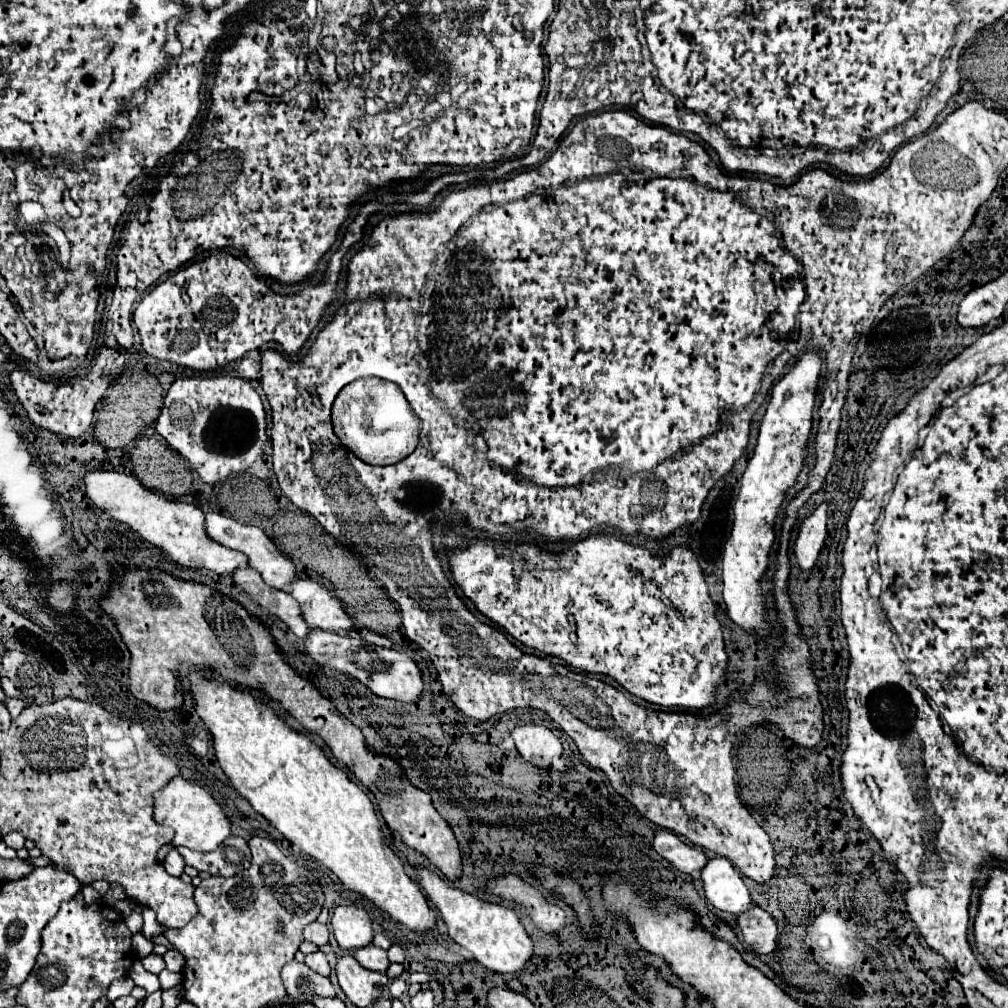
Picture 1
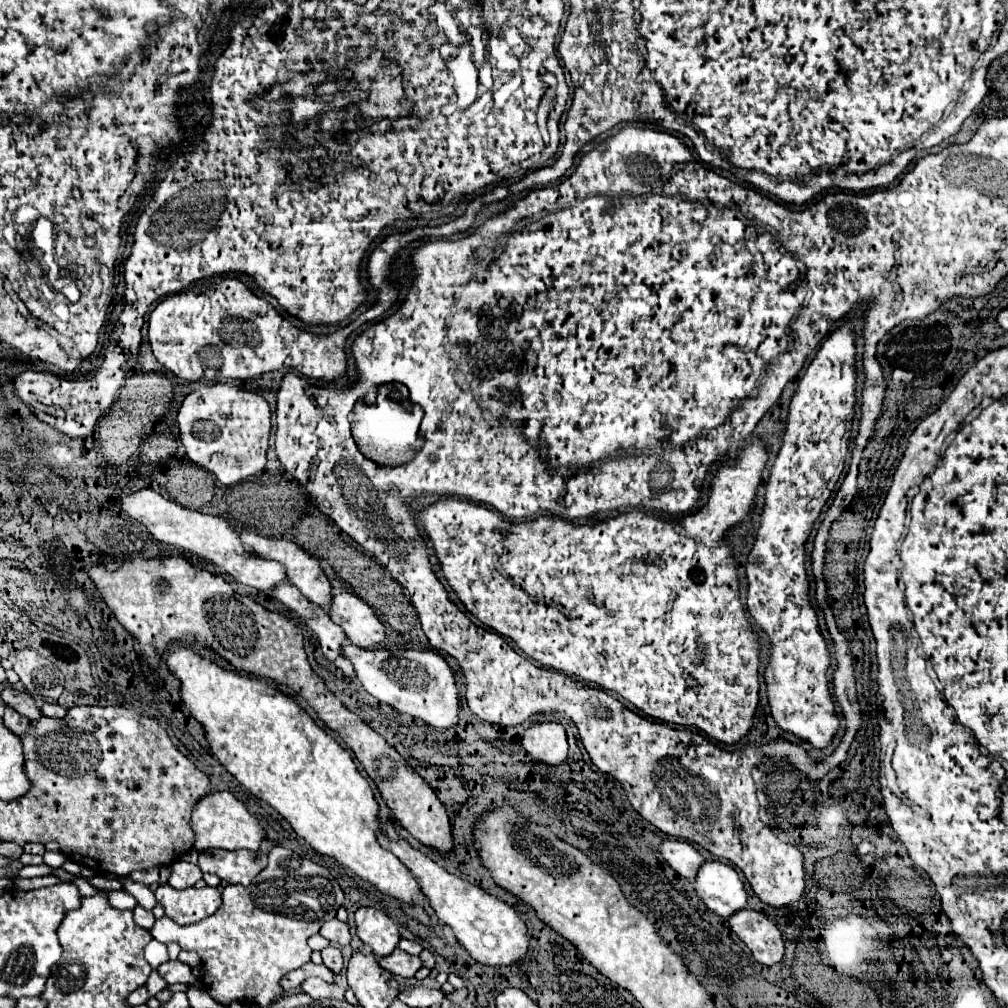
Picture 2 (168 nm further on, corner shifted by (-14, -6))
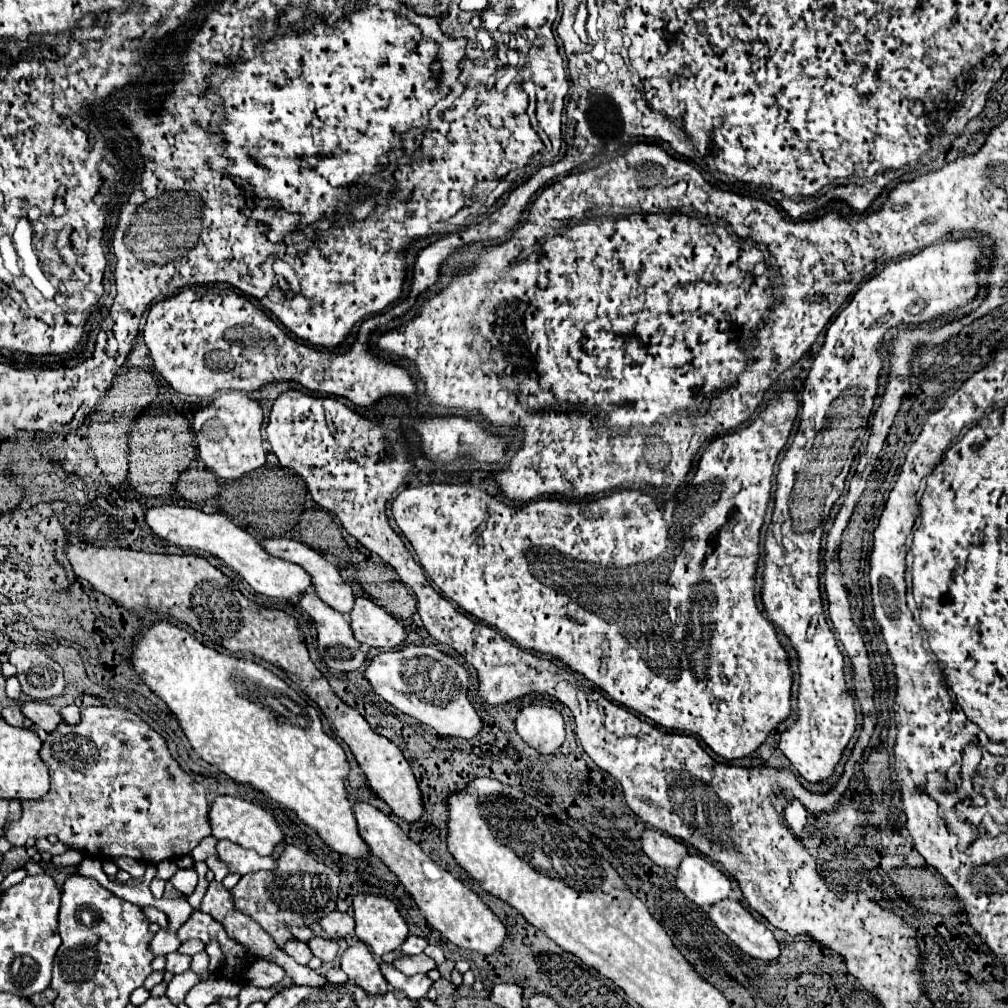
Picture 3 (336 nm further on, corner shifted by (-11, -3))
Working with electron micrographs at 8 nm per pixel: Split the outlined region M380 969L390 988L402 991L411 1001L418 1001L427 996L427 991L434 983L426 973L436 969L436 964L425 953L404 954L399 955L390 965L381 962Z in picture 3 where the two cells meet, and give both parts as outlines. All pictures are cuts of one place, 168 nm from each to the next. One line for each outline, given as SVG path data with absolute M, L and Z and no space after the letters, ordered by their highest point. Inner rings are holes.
M418 953L418 955L399 955L390 965L408 976L426 974L436 969L435 961L425 955L425 953Z
M381 962L380 969L390 988L402 991L402 994L405 994L411 1001L418 1001L418 999L427 996L427 991L434 983L427 974L408 976L384 962Z

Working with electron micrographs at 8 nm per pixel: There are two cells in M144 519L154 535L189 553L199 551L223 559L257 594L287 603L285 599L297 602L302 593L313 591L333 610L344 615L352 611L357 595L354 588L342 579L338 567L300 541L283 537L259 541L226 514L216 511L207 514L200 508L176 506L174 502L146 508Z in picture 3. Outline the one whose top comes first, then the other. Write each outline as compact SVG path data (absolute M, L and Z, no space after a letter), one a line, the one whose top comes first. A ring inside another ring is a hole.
M173 502L161 507L146 508L144 519L154 535L184 548L189 553L199 551L200 554L209 553L223 559L257 594L287 603L285 599L297 602L302 593L312 591L311 578L305 569L266 553L258 538L238 526L237 521L231 520L226 514L216 511L207 514L200 508L176 506Z
M270 538L260 540L259 542L261 548L265 550L266 553L269 553L269 555L284 559L285 561L293 562L295 565L299 565L299 567L305 569L305 572L309 574L309 578L311 578L312 591L314 592L314 595L317 595L323 603L344 615L348 615L349 612L352 611L354 599L357 594L354 592L354 588L342 579L338 567L332 565L325 556L319 554L319 552L304 543L300 543L300 541L290 538Z

